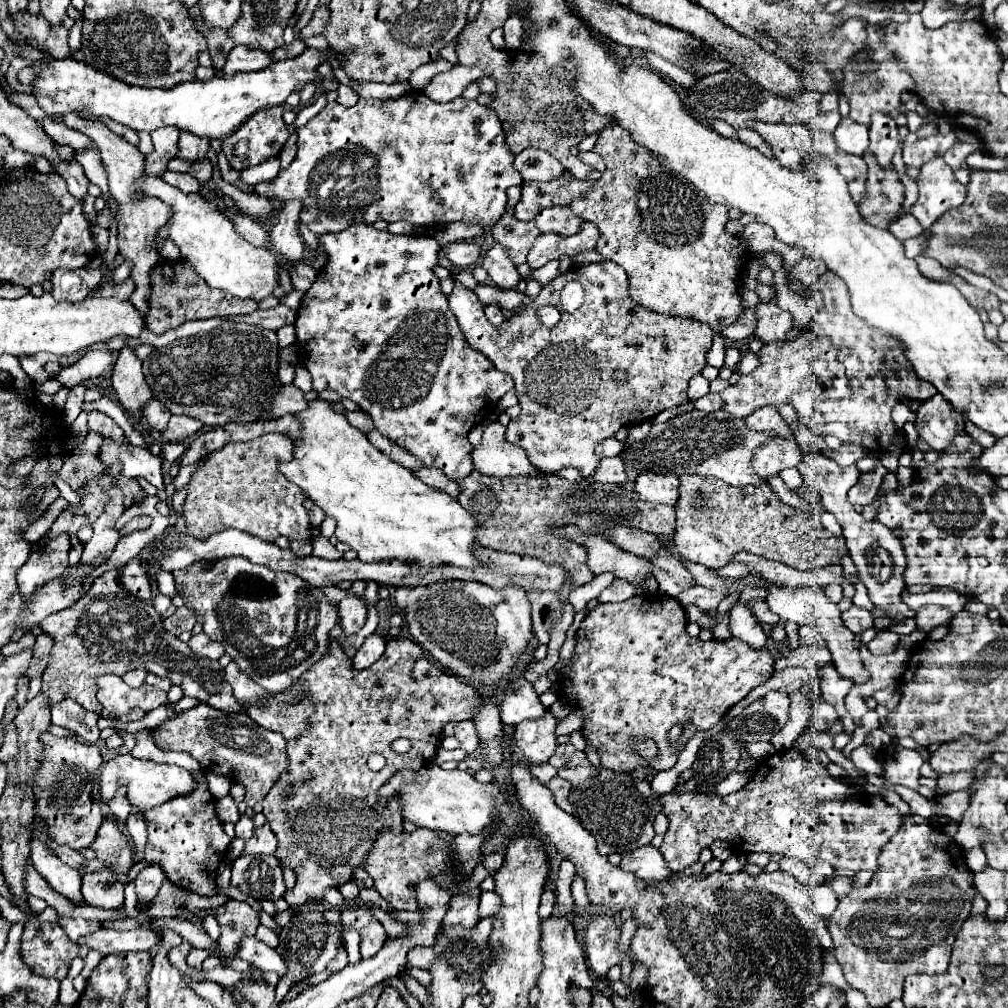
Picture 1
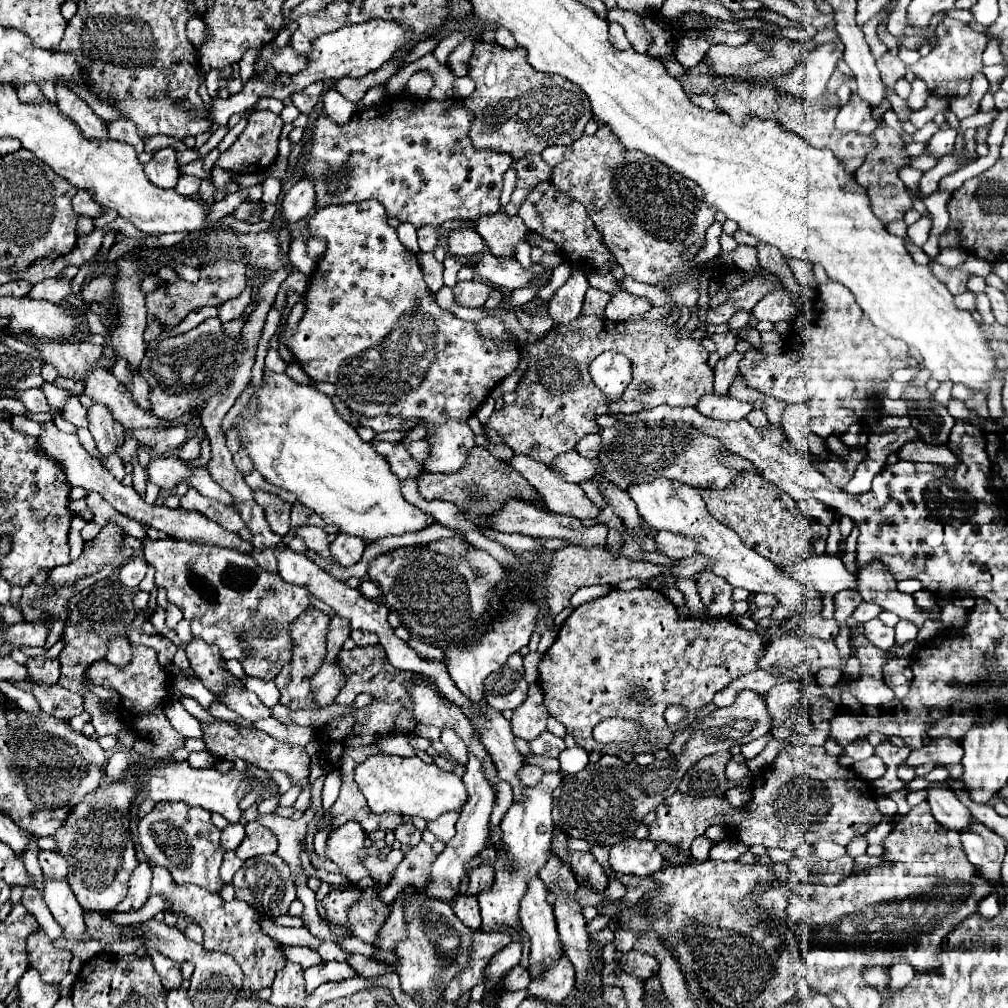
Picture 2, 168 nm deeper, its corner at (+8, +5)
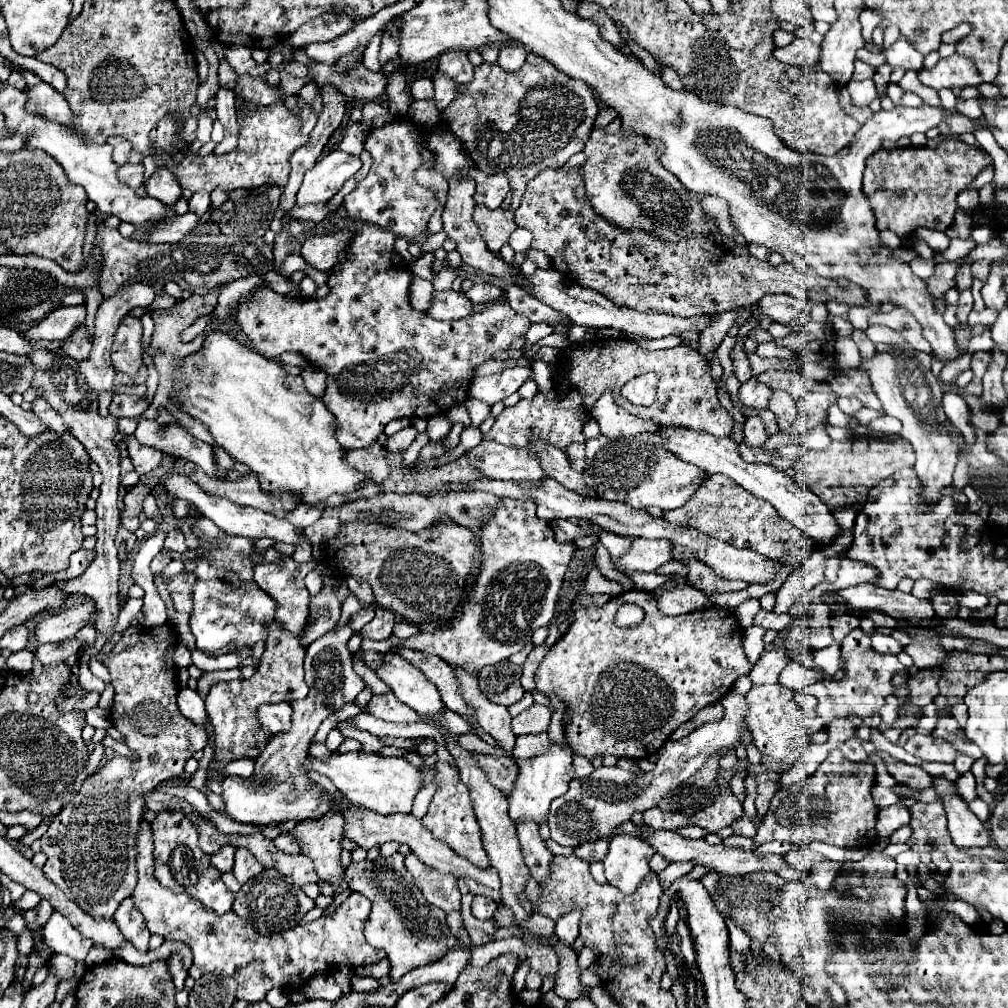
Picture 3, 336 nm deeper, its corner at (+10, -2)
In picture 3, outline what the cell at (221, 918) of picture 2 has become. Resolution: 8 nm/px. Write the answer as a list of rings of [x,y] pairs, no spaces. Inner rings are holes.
[[[141,821],[137,833],[137,871],[139,881],[133,891],[137,909],[143,913],[147,929],[161,935],[163,939],[175,939],[185,943],[193,951],[193,963],[203,973],[223,973],[235,977],[239,983],[237,999],[249,1003],[265,999],[265,993],[273,987],[303,987],[315,973],[331,971],[335,965],[369,965],[385,957],[383,949],[375,949],[365,939],[365,921],[371,913],[371,903],[361,893],[351,893],[333,915],[319,917],[307,925],[297,925],[293,929],[261,935],[247,923],[243,917],[227,911],[219,917],[211,909],[205,909],[197,899],[187,897],[185,893],[173,893],[163,887],[153,875],[153,847],[151,847],[151,827],[147,821]]]

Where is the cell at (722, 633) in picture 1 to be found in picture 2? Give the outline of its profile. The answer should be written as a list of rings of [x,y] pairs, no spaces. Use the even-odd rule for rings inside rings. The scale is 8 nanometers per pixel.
[[[709,568],[701,570],[701,576],[697,578],[697,592],[703,604],[707,606],[707,614],[711,618],[721,618],[731,612],[733,588],[727,582],[723,582],[723,578],[715,576]]]

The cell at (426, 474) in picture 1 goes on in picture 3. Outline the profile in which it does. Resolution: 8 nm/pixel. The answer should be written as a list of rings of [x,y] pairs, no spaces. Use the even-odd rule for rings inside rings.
[[[375,441],[373,445],[363,447],[363,449],[349,449],[345,459],[357,471],[369,473],[375,483],[383,483],[385,479],[389,479],[389,473],[391,473],[391,467],[387,463],[387,455],[389,455],[389,451]]]

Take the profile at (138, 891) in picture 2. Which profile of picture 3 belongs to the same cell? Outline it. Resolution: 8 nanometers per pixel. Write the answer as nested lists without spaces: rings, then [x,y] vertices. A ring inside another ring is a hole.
[[[133,897],[123,899],[123,903],[119,905],[113,919],[119,925],[121,933],[127,937],[127,941],[131,941],[139,951],[149,949],[149,935],[151,933],[149,933],[149,929],[145,929],[145,919],[141,917],[141,911],[135,907]]]

